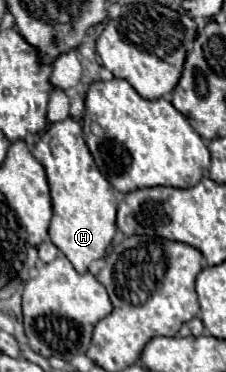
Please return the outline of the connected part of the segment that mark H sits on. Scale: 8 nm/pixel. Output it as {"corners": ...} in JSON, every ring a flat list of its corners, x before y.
{"corners":[[74,118,50,124,42,138,36,142,32,154,44,166,50,184,54,208,50,240,58,246,60,252,66,254,66,258,70,258,78,272,86,272,94,260,106,254,114,232,117,232,116,192,94,164,94,158,82,138,82,124]]}

